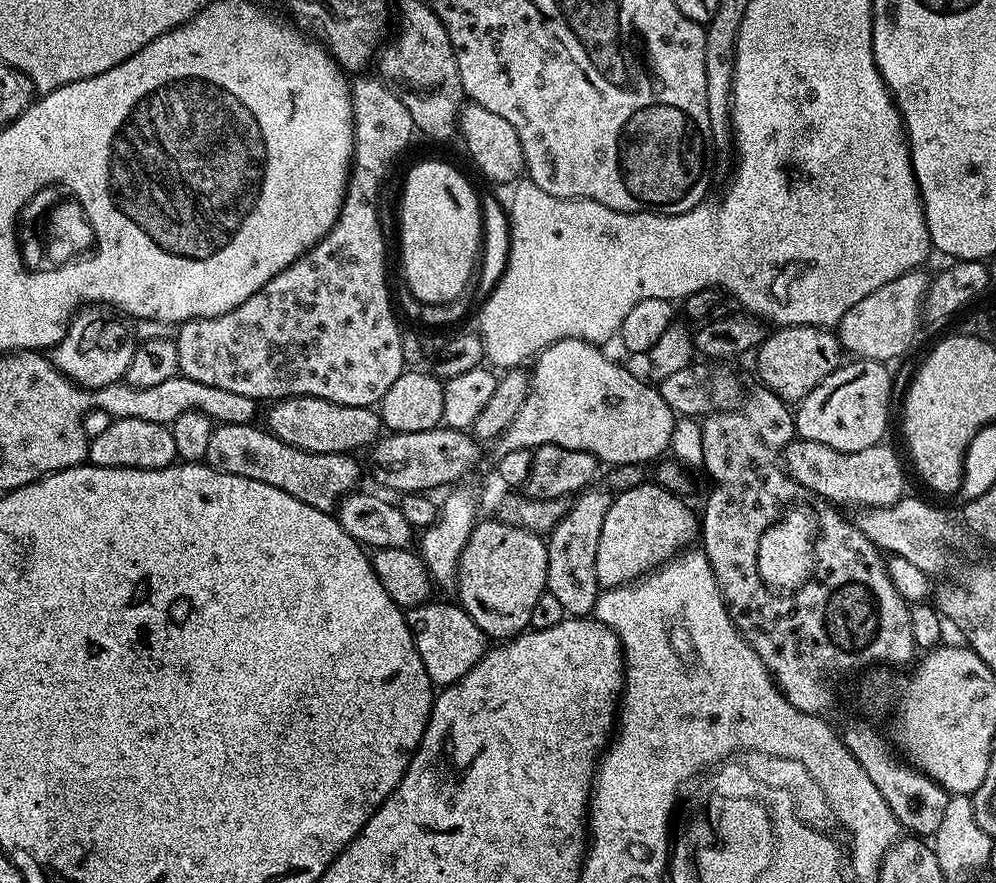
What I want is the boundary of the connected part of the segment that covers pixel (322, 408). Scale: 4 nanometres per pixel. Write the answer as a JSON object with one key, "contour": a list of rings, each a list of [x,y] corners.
{"contour":[[[285,396],[269,403],[267,431],[298,450],[318,454],[352,454],[355,448],[371,445],[381,435],[379,411],[358,406],[342,406],[313,396]]]}

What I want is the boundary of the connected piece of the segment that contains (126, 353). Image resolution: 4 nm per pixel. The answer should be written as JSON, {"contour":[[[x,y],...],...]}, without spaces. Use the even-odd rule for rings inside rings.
{"contour":[[[76,318],[69,323],[68,331],[51,349],[50,359],[59,372],[63,372],[69,380],[86,388],[101,388],[106,384],[115,384],[124,380],[126,370],[130,366],[130,358],[134,358],[138,340],[131,331],[124,328],[107,328],[100,320],[80,320]]]}

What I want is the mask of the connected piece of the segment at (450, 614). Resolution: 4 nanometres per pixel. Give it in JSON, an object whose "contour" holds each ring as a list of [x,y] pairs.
{"contour":[[[459,603],[419,604],[407,609],[406,615],[414,646],[418,650],[418,658],[422,658],[422,666],[426,666],[426,674],[433,685],[447,686],[458,682],[484,656],[484,631],[470,618],[470,614],[464,612]]]}

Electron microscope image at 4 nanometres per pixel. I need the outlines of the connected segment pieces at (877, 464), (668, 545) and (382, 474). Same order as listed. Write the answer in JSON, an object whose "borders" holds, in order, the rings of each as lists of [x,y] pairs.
{"borders":[[[[797,438],[784,449],[782,464],[799,487],[801,484],[802,487],[817,492],[822,499],[828,500],[824,502],[831,502],[836,506],[853,504],[856,510],[890,508],[906,495],[900,456],[888,442],[875,444],[866,450],[839,452],[828,446]]],[[[641,482],[623,489],[613,499],[610,510],[606,510],[606,522],[602,522],[602,538],[598,538],[598,558],[596,559],[596,577],[604,588],[616,588],[619,584],[627,584],[629,580],[639,580],[645,572],[659,568],[666,560],[672,559],[688,544],[698,532],[698,520],[692,512],[676,497],[675,491],[669,490],[659,483]]],[[[431,428],[421,432],[388,432],[381,435],[379,439],[371,445],[372,451],[372,476],[380,484],[385,484],[388,488],[393,488],[396,494],[406,492],[427,493],[428,488],[440,488],[443,484],[452,486],[457,483],[459,476],[464,476],[476,464],[476,459],[480,456],[481,445],[467,431],[455,428]]]]}

